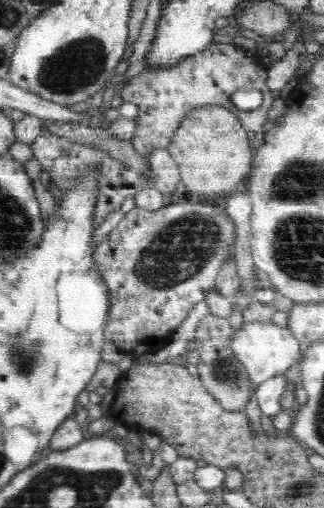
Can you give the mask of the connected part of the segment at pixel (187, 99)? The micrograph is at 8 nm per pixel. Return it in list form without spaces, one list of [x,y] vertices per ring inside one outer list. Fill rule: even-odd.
[[[229,40],[209,43],[200,53],[177,59],[166,65],[143,66],[143,70],[130,79],[120,92],[123,102],[136,104],[138,115],[134,118],[138,129],[134,132],[132,145],[142,155],[149,155],[155,149],[166,148],[179,124],[191,110],[201,106],[219,105],[230,110],[243,123],[246,131],[257,133],[267,122],[267,112],[275,98],[267,87],[268,69],[256,56],[241,47],[235,47]],[[240,88],[253,88],[261,91],[263,102],[255,110],[239,110],[229,100],[229,96]]]

